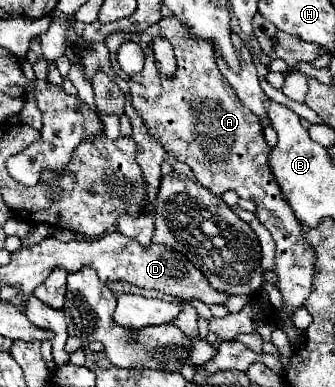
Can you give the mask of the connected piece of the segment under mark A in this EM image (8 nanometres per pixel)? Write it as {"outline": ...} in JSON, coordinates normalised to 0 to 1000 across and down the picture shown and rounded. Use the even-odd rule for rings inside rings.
{"outline":[[[525,41],[484,47],[478,57],[466,57],[466,67],[448,67],[424,88],[340,83],[310,103],[310,114],[328,129],[328,155],[340,165],[346,196],[370,202],[388,222],[394,274],[412,284],[418,305],[442,326],[442,346],[484,367],[490,388],[513,398],[531,419],[561,424],[591,470],[633,501],[663,506],[675,491],[704,491],[716,512],[752,517],[764,527],[770,568],[806,594],[824,625],[824,708],[848,780],[848,801],[830,811],[830,848],[860,868],[866,894],[878,899],[896,853],[872,837],[866,806],[890,801],[925,760],[943,656],[931,656],[931,636],[919,636],[913,615],[901,610],[872,537],[842,512],[830,470],[806,450],[806,382],[782,346],[782,315],[710,258],[693,222],[681,222],[681,207],[657,191],[645,171],[639,119],[609,109],[603,98],[573,98],[561,67],[549,67]],[[466,98],[496,98],[519,124],[525,186],[513,202],[466,181],[454,129]],[[370,109],[406,109],[412,119],[424,119],[436,160],[418,191],[382,196],[346,171],[346,134]]]}

